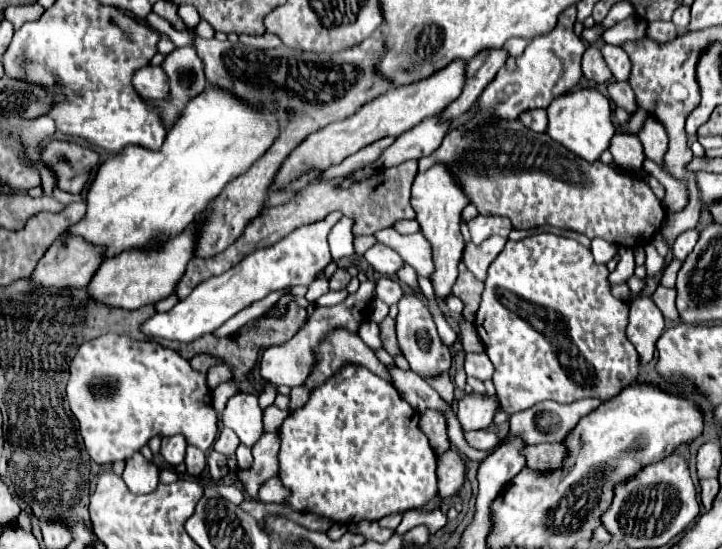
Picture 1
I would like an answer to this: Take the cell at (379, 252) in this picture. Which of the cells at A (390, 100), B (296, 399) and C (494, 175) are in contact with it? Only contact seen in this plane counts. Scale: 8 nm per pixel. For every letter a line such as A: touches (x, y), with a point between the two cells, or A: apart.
A: apart
B: apart
C: apart

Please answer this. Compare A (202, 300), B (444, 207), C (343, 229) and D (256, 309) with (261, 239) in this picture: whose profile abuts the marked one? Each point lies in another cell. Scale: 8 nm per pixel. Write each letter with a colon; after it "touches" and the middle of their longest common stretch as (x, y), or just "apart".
A: touches (261, 247)
B: touches (410, 196)
C: touches (351, 225)
D: apart

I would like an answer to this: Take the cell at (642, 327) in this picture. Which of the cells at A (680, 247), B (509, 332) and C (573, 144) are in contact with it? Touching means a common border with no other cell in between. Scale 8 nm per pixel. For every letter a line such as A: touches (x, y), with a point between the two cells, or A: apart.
A: apart
B: touches (629, 339)
C: apart

